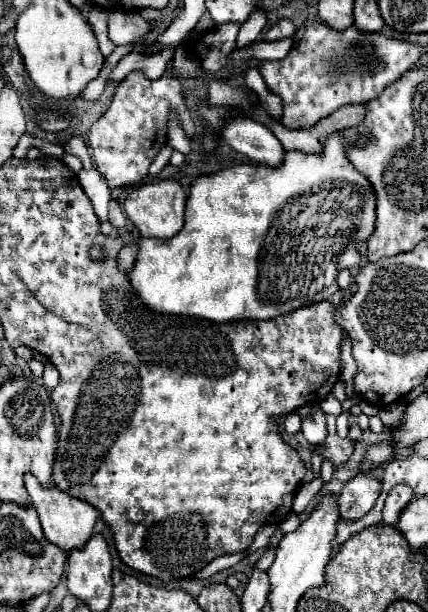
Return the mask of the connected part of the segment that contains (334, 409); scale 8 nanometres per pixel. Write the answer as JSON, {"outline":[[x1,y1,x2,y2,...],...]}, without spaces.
{"outline":[[327,395,327,399,323,399,321,401,321,405,319,405,325,413,329,413,329,415,341,415,343,413,343,407,341,407,341,403,333,397,333,395]]}

